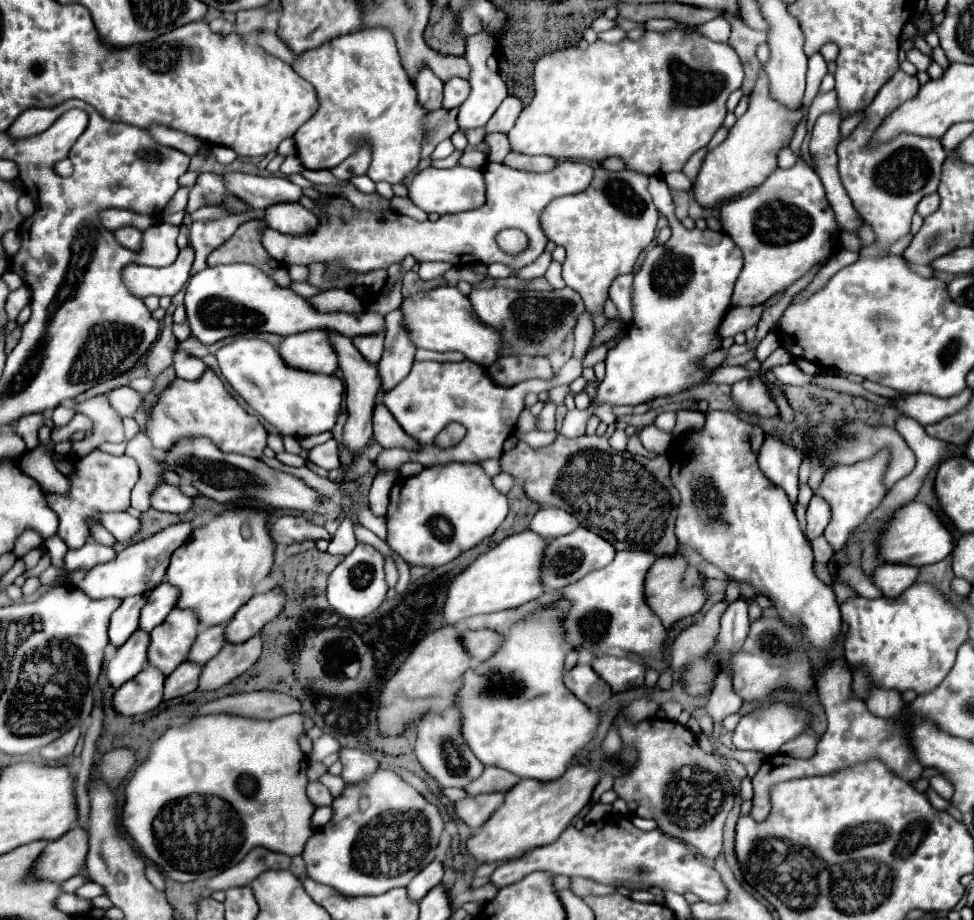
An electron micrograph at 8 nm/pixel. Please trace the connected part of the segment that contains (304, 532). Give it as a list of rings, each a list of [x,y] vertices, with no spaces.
[[[278,517],[272,523],[270,533],[272,533],[272,539],[276,543],[282,543],[282,545],[300,543],[304,539],[312,539],[312,541],[330,539],[330,535],[328,535],[328,531],[324,527],[314,525],[306,517]]]

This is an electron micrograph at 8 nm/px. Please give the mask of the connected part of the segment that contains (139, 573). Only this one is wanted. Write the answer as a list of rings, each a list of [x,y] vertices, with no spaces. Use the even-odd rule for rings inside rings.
[[[178,523],[172,525],[144,541],[132,543],[128,545],[124,551],[120,551],[112,561],[96,565],[92,569],[76,569],[76,571],[62,571],[58,567],[48,567],[42,575],[40,581],[42,585],[54,585],[58,579],[64,581],[66,585],[76,585],[80,591],[84,591],[90,599],[100,599],[100,577],[102,577],[102,597],[124,597],[139,595],[146,591],[151,591],[154,587],[158,586],[164,579],[168,563],[170,563],[170,555],[182,545],[186,543],[186,539],[192,533],[192,523]],[[106,591],[110,595],[106,595]]]

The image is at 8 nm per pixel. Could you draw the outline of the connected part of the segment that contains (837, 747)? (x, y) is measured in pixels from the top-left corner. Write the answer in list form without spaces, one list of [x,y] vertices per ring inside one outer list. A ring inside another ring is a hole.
[[[844,657],[834,659],[830,665],[822,667],[816,675],[816,689],[820,703],[824,705],[826,717],[828,717],[828,729],[824,737],[818,741],[818,749],[814,757],[810,759],[794,759],[786,757],[788,763],[778,765],[774,759],[764,761],[756,777],[752,779],[754,783],[754,807],[752,807],[752,817],[756,821],[764,821],[766,815],[770,813],[770,789],[776,783],[798,779],[798,777],[812,777],[812,775],[828,775],[834,771],[840,771],[844,767],[856,765],[864,759],[874,759],[880,757],[896,775],[902,779],[914,783],[920,779],[924,767],[912,753],[912,747],[908,743],[908,725],[904,721],[898,723],[898,719],[876,719],[870,711],[866,711],[866,705],[858,699],[852,697],[852,673]]]

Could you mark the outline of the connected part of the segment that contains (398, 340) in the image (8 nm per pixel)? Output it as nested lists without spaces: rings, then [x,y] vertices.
[[[392,311],[386,315],[386,341],[384,357],[378,363],[378,375],[382,381],[382,391],[388,393],[396,387],[412,369],[416,347],[408,339],[408,331],[402,323],[402,311]]]

